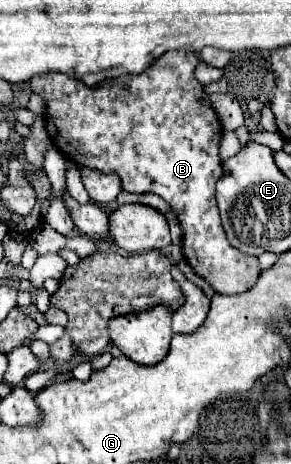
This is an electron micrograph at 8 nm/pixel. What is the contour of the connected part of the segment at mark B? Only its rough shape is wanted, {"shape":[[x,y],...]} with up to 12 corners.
{"shape":[[195,53],[95,87],[31,79],[57,149],[163,197],[217,293],[247,291],[215,203],[221,125]]}

